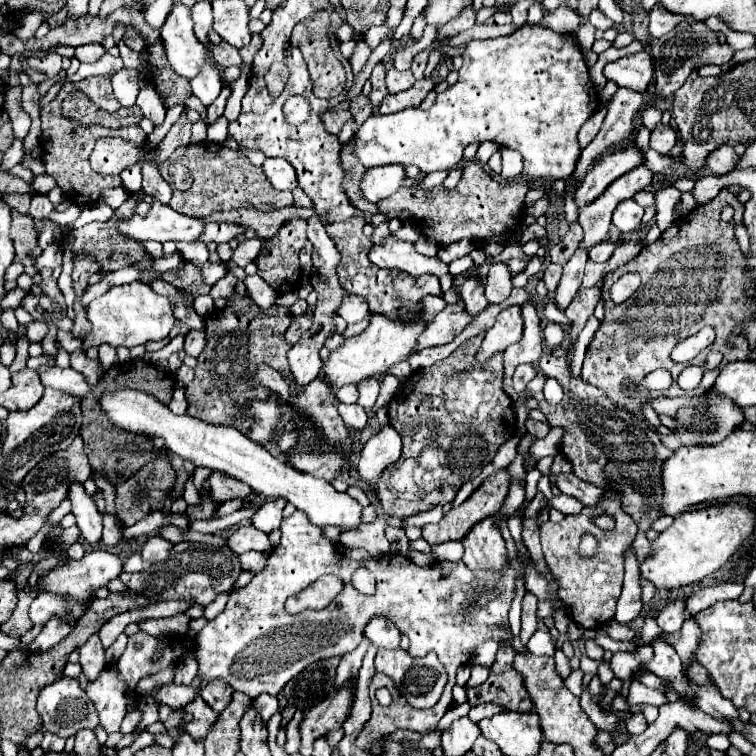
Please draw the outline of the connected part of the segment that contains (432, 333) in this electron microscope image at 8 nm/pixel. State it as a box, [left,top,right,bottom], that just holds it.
[417,300,475,350]

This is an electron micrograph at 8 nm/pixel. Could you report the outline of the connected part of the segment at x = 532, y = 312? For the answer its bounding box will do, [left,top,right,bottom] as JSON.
[503,302,543,400]

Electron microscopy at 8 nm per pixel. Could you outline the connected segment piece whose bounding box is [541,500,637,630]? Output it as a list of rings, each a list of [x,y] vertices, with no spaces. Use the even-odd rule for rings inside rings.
[[[605,500],[601,502],[597,508],[583,508],[581,514],[577,516],[565,516],[563,522],[545,522],[541,524],[541,546],[543,546],[543,554],[545,554],[545,562],[549,566],[549,570],[553,572],[553,578],[559,582],[559,596],[563,600],[563,604],[569,608],[573,620],[583,626],[585,630],[595,630],[595,626],[599,624],[607,624],[609,620],[613,620],[615,616],[615,604],[617,598],[621,594],[621,586],[623,586],[623,562],[625,562],[625,550],[629,548],[629,544],[633,542],[637,534],[637,524],[635,520],[631,520],[631,516],[627,516],[627,512],[623,512],[623,508],[619,506],[619,502],[615,500]],[[601,514],[609,514],[615,518],[615,528],[613,530],[601,530],[599,526],[595,526],[595,516]],[[591,532],[597,536],[599,540],[599,554],[595,558],[581,558],[579,556],[579,538],[581,534]]]

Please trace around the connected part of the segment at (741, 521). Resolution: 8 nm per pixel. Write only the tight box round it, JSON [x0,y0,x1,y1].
[639,502,755,588]

